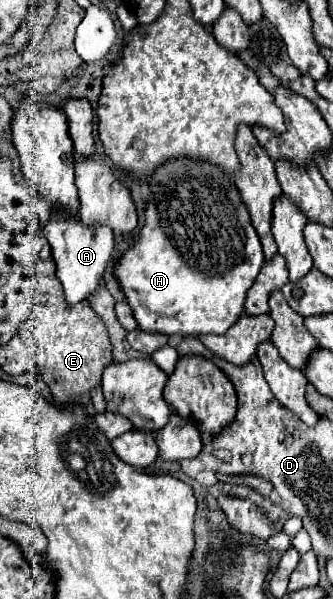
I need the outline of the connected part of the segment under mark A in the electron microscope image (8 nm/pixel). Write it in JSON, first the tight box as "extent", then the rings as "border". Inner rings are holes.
{"extent":[44,213,114,305],"border":[[[56,213],[48,221],[44,235],[52,247],[52,259],[56,263],[56,275],[64,285],[64,295],[68,305],[78,305],[82,301],[90,301],[90,297],[104,283],[104,271],[108,261],[114,257],[114,235],[108,227],[88,229],[80,223],[78,217]]]}

